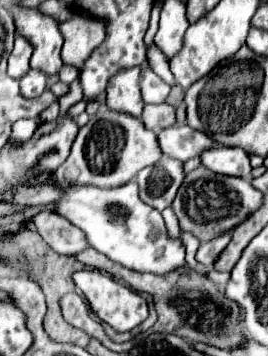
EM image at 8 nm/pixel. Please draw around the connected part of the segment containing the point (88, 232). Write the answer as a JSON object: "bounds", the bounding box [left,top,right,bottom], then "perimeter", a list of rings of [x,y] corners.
{"bounds":[18,172,184,274],"perimeter":[[[44,172],[32,178],[24,178],[18,186],[36,188],[36,186],[56,186],[60,198],[54,202],[54,210],[60,216],[66,216],[78,230],[84,232],[88,246],[102,252],[110,260],[122,264],[124,268],[136,272],[154,272],[166,274],[174,268],[184,266],[184,244],[180,240],[170,240],[162,214],[138,198],[138,186],[134,180],[118,188],[98,188],[98,186],[58,186],[52,178],[52,172]]]}

